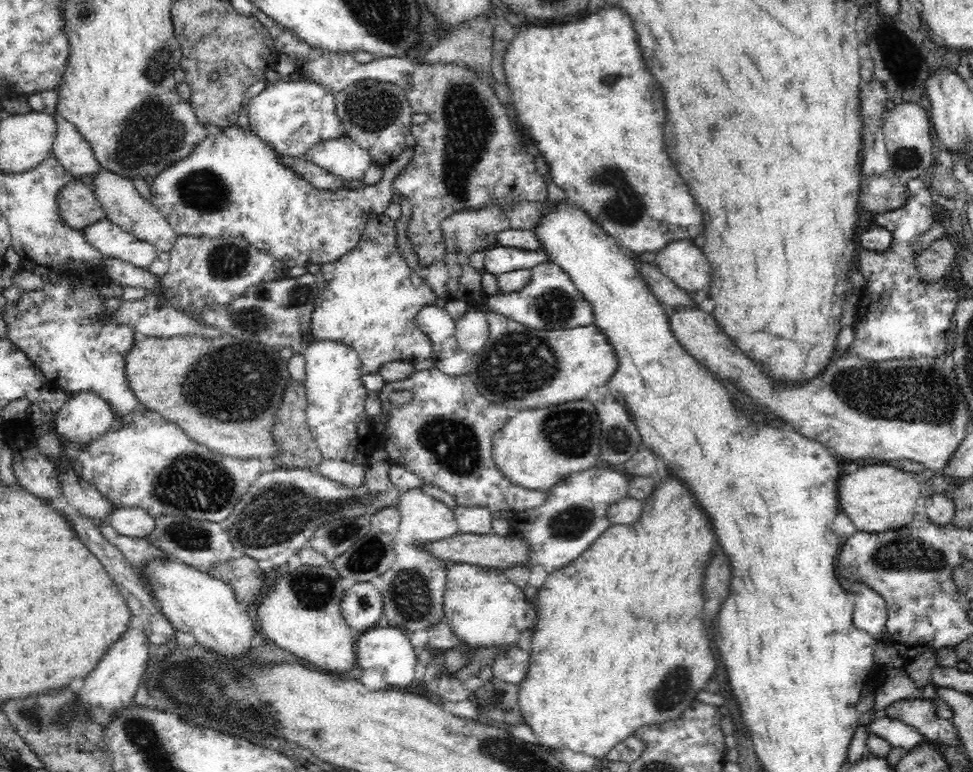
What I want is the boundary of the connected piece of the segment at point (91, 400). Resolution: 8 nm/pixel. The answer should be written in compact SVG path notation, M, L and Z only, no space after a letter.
M82 391L69 396L55 417L55 434L59 439L83 445L112 426L114 411L102 395L94 391Z

